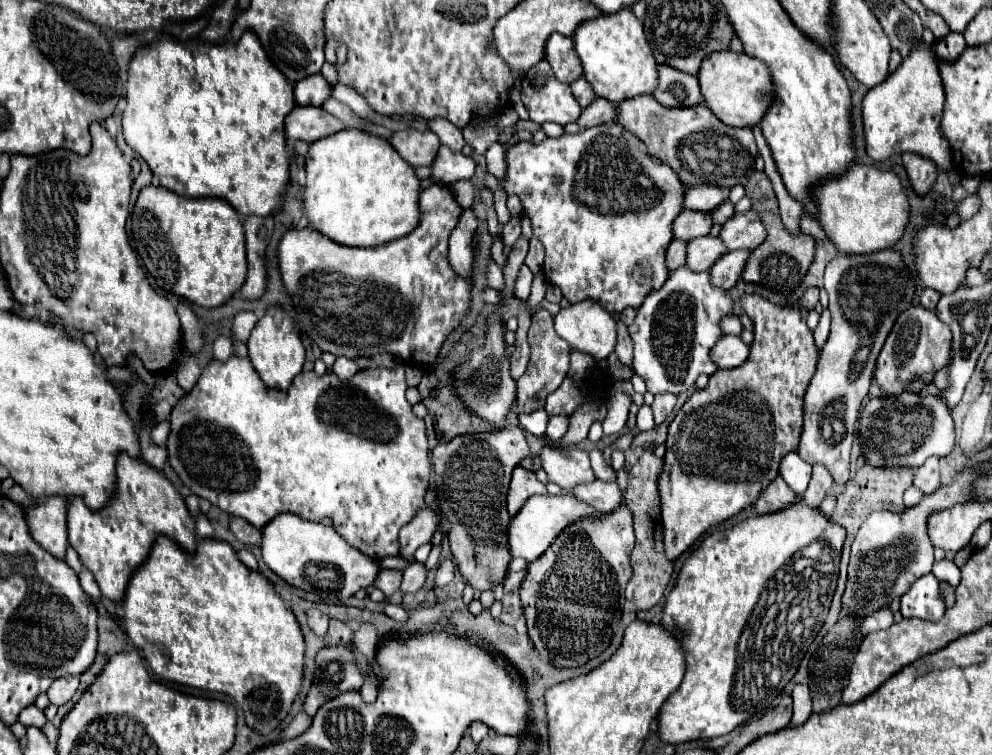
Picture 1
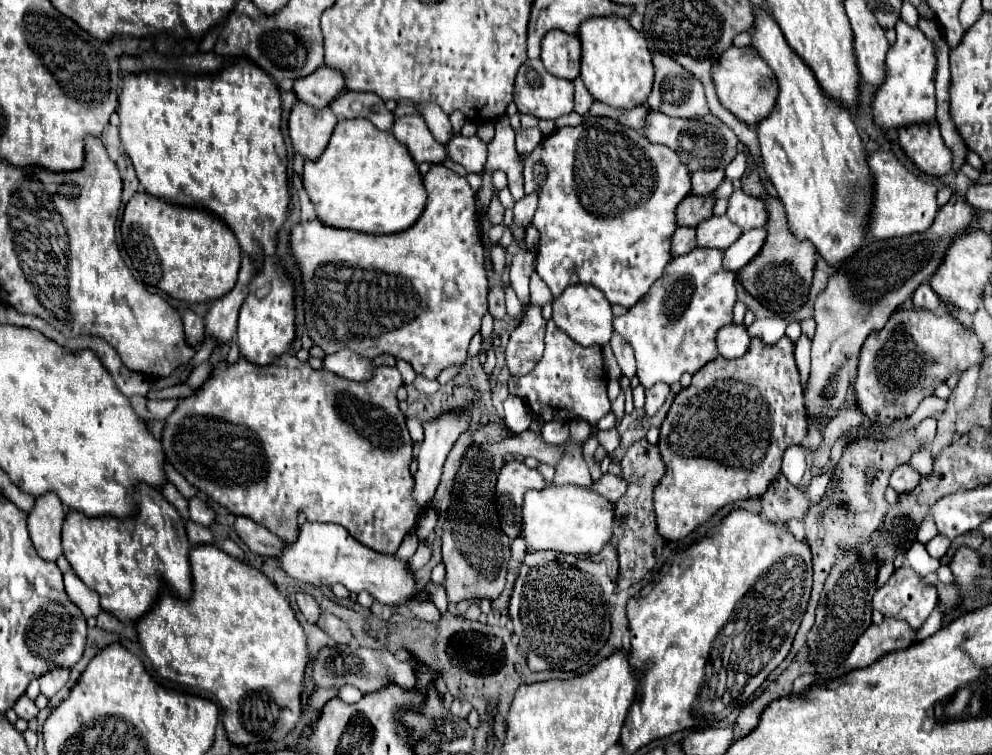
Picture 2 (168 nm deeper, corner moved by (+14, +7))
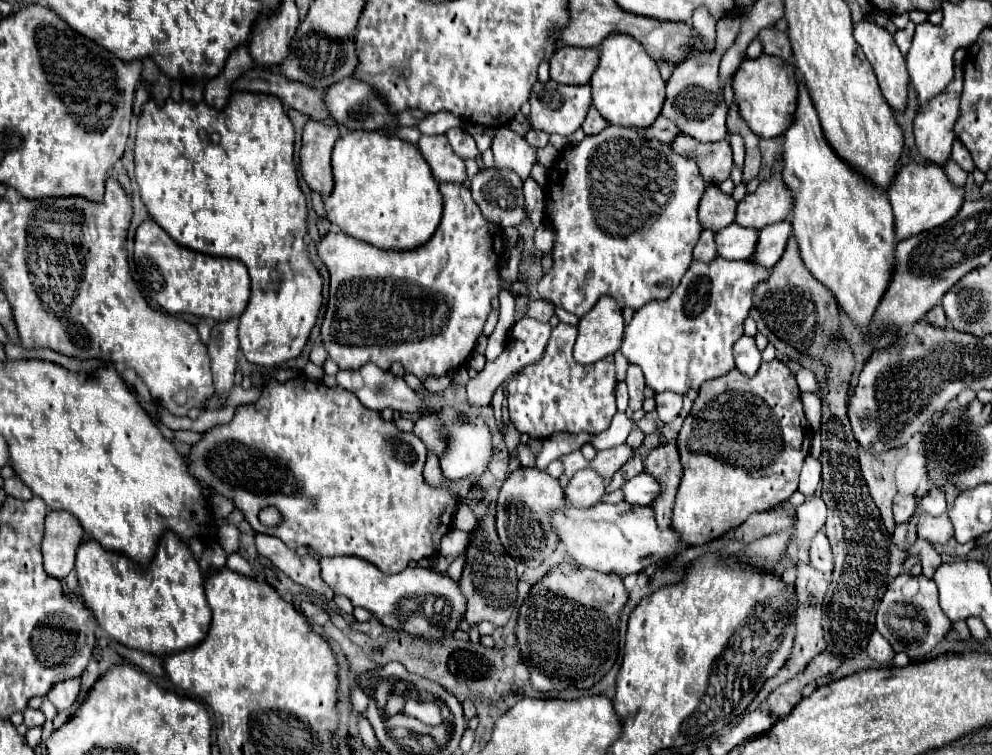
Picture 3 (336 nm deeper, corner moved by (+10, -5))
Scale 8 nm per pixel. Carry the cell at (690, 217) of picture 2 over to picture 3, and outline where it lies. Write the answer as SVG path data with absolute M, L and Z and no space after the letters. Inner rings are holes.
M708 186L698 208L700 224L718 232L734 222L736 206L738 202L730 194L724 194L718 186Z

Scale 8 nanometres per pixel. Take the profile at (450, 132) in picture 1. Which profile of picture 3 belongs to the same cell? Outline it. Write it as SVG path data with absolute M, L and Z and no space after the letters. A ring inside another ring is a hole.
M450 128L450 130L446 130L446 138L450 140L450 146L454 148L454 152L458 156L462 156L464 160L478 156L478 148L474 144L474 138L468 132L464 132L462 128Z

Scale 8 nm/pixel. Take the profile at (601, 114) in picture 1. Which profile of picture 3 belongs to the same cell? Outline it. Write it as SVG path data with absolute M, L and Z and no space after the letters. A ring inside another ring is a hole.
M660 116L650 128L642 128L638 132L642 132L648 138L656 138L660 142L666 142L666 144L672 144L674 138L682 134L682 130L672 120L666 120L664 116Z

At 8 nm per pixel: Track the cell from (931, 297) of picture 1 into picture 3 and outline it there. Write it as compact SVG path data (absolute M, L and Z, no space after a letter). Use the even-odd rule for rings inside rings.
M934 306L934 308L926 314L926 318L928 318L928 322L930 322L930 324L936 324L938 328L944 328L944 326L948 324L948 320L946 320L946 316L944 316L942 306Z

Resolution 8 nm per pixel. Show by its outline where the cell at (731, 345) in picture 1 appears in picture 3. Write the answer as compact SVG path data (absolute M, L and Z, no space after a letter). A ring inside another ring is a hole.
M742 336L736 344L734 344L734 358L736 358L736 368L746 374L746 376L754 376L760 368L760 350L756 348L754 338L750 336Z

